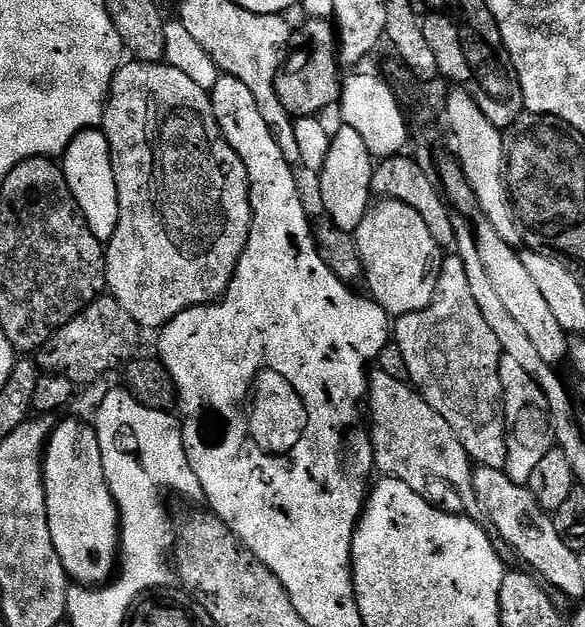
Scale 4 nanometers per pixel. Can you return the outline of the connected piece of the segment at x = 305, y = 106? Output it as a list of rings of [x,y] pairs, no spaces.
[[[310,18],[305,22],[307,24],[299,32],[297,29],[293,33],[292,47],[276,78],[276,94],[280,98],[280,106],[284,106],[284,110],[288,110],[295,118],[318,116],[325,108],[333,104],[335,107],[339,103],[344,83],[343,73],[338,73],[340,61],[335,25],[326,18]]]

